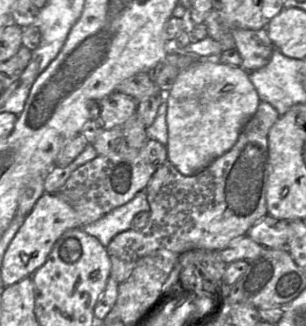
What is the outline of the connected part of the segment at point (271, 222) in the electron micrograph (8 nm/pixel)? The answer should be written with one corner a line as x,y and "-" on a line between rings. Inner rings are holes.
267,214
247,231
247,236
265,248
287,249
289,229
290,221

